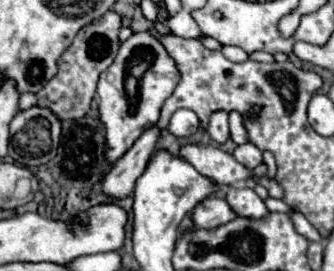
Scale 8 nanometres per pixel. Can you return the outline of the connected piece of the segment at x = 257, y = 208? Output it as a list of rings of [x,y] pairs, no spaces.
[[[229,186],[225,188],[227,196],[225,200],[229,206],[239,214],[239,216],[249,216],[249,218],[263,218],[269,210],[265,208],[265,202],[255,194],[253,188],[249,186]]]

